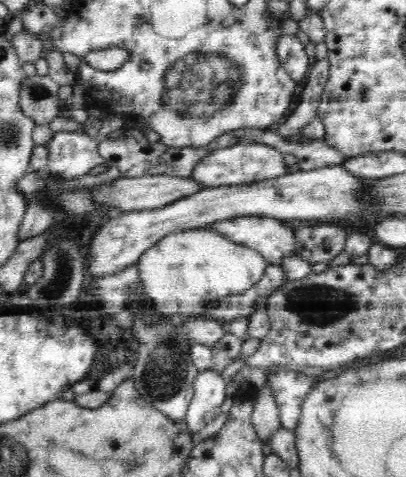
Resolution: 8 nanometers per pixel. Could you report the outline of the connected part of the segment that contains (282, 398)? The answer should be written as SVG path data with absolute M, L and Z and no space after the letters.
M278 368L275 372L266 373L267 386L273 391L276 405L280 410L282 428L294 431L300 421L301 405L308 392L322 377L307 376L302 371Z

